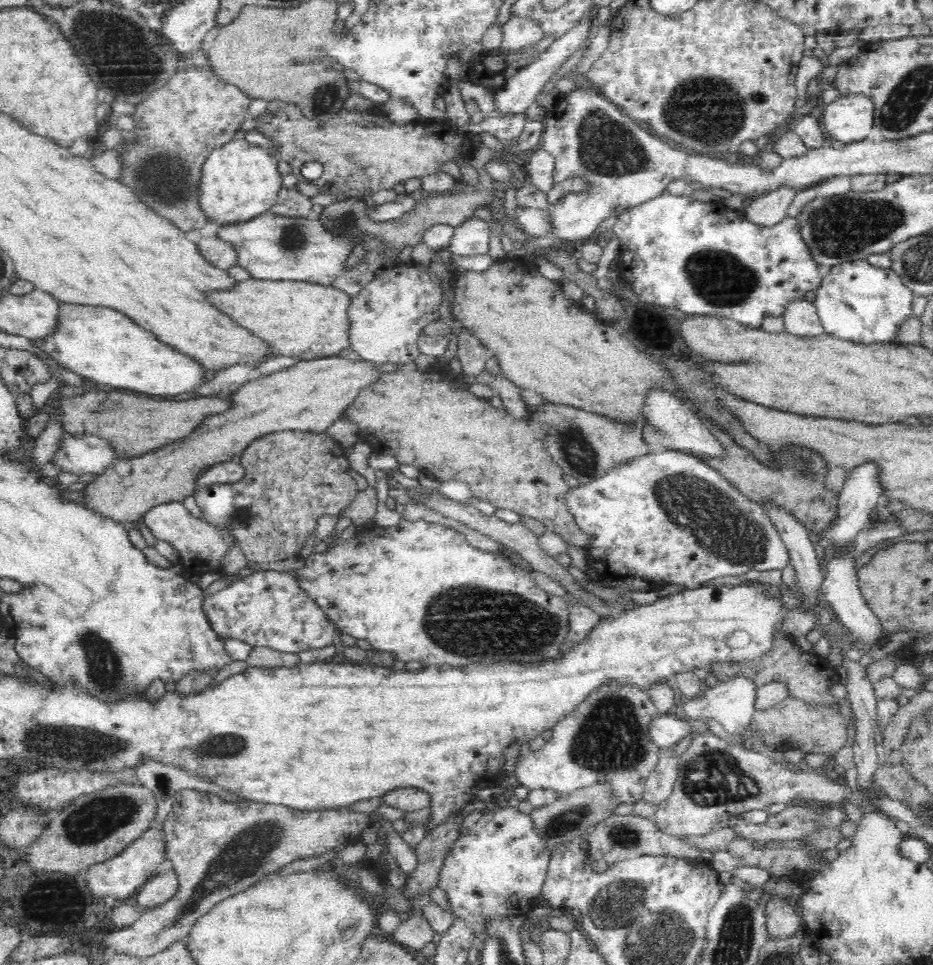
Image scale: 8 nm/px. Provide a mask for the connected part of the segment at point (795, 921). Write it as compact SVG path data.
M773 900L764 908L769 938L790 938L800 928L800 916L785 901Z

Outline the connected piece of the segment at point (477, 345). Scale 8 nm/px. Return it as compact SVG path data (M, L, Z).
M461 328L458 336L457 357L461 362L462 374L478 376L485 368L486 360L490 356L489 348L482 345L478 335L470 329Z

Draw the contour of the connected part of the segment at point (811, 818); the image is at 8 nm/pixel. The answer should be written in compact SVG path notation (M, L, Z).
M787 805L783 812L770 815L766 824L758 825L746 821L742 815L730 818L727 827L736 835L750 841L770 842L771 840L798 840L804 836L812 835L821 820L815 812L809 812L805 808Z

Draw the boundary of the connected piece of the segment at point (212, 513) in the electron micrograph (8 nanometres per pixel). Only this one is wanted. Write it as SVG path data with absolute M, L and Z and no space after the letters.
M283 430L265 434L252 442L240 455L245 475L232 483L210 484L194 492L202 519L223 528L231 543L242 550L254 563L278 562L286 558L300 557L309 536L317 529L318 519L323 515L340 514L358 494L358 485L348 473L351 466L345 447L326 431L321 433Z

